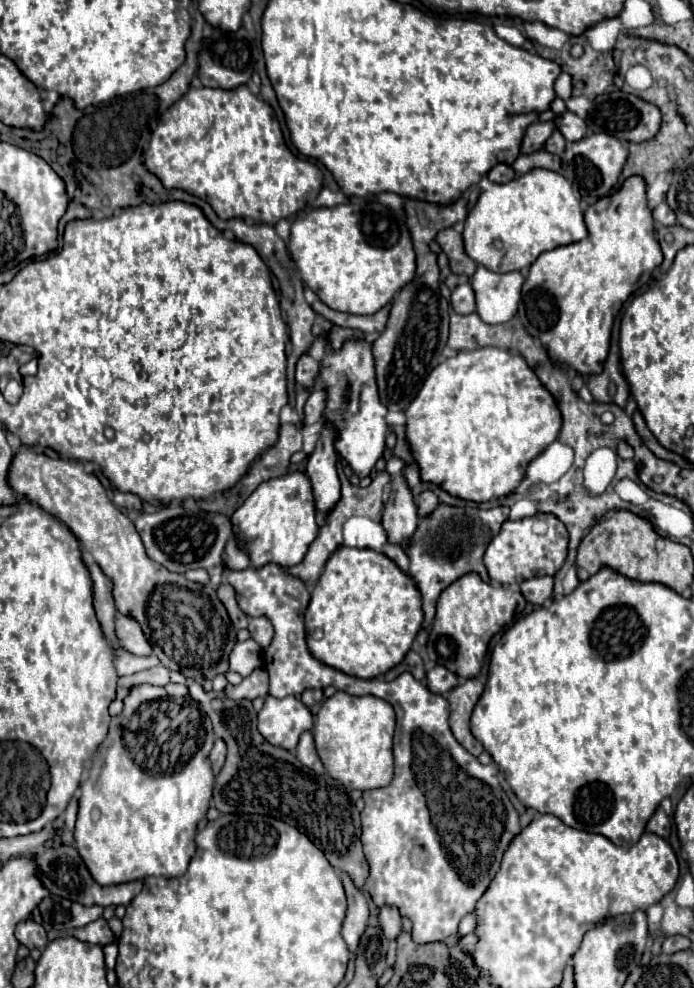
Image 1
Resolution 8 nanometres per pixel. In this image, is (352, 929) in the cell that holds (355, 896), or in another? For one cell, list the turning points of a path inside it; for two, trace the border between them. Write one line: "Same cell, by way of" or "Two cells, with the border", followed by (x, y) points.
Same cell, by way of (358, 913)

